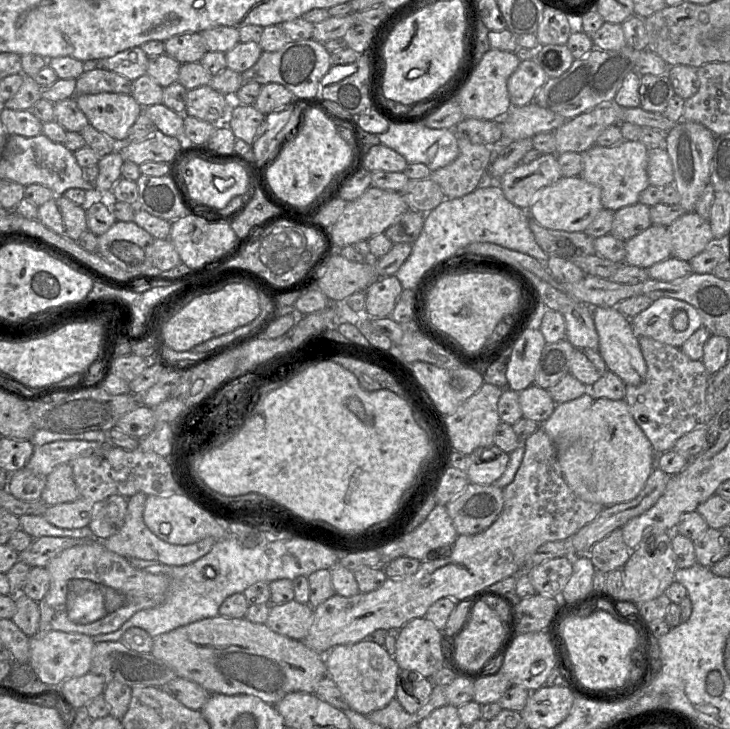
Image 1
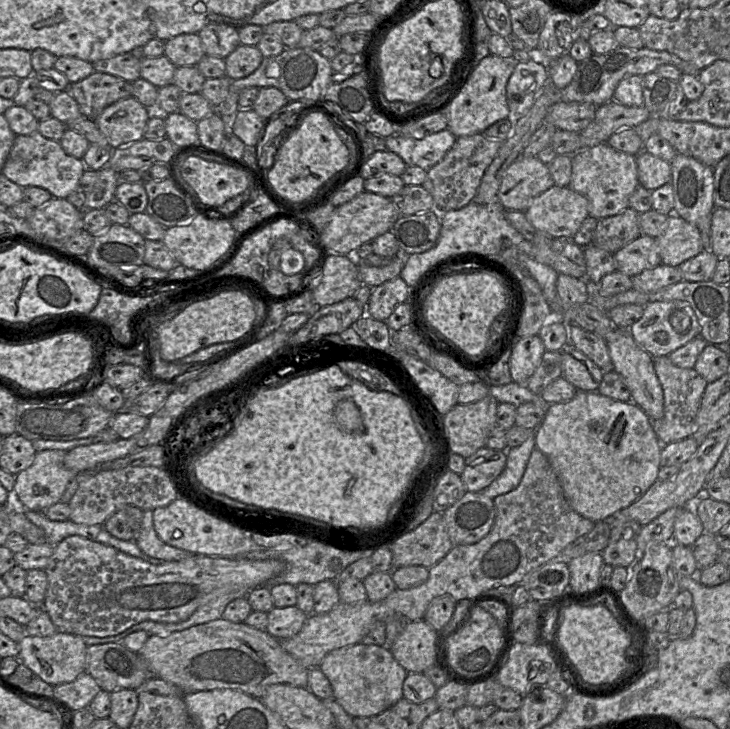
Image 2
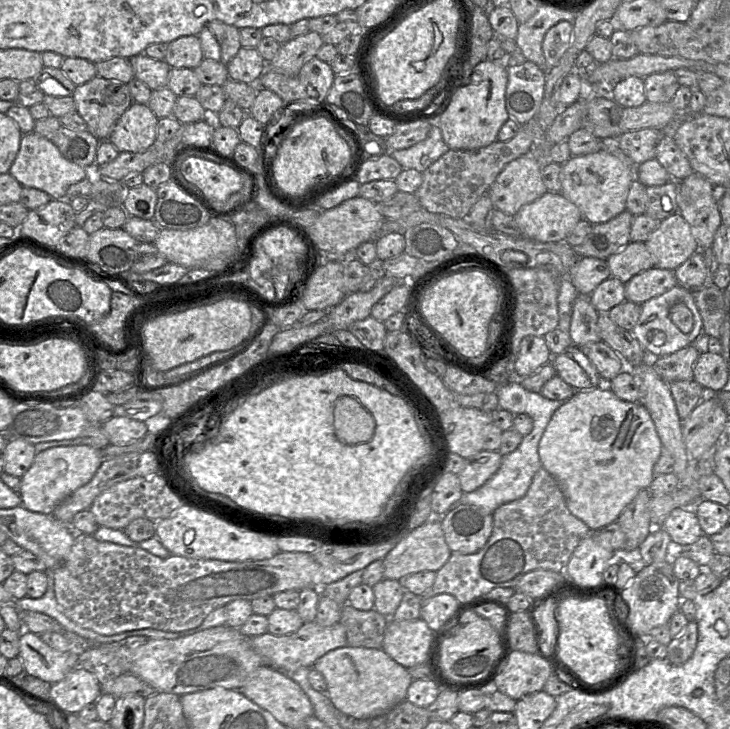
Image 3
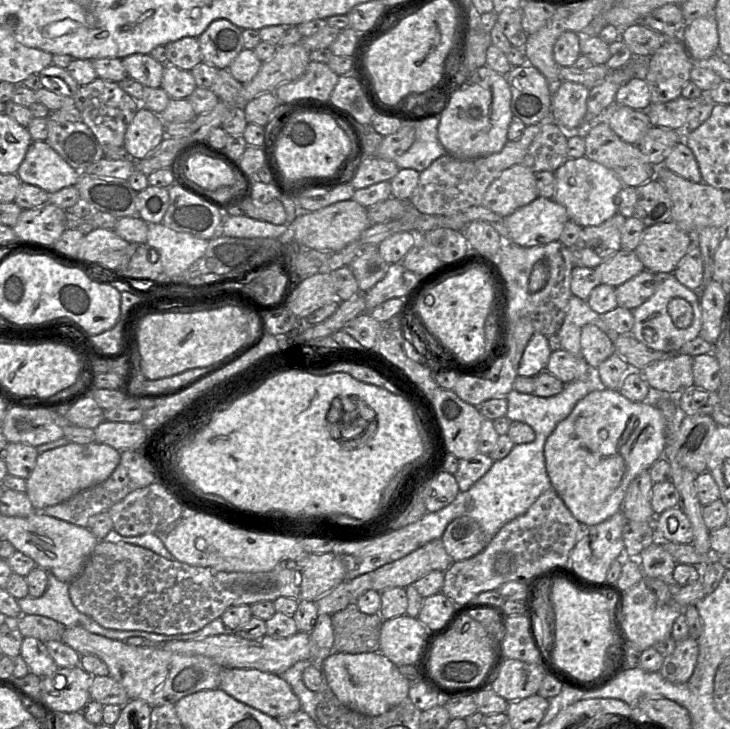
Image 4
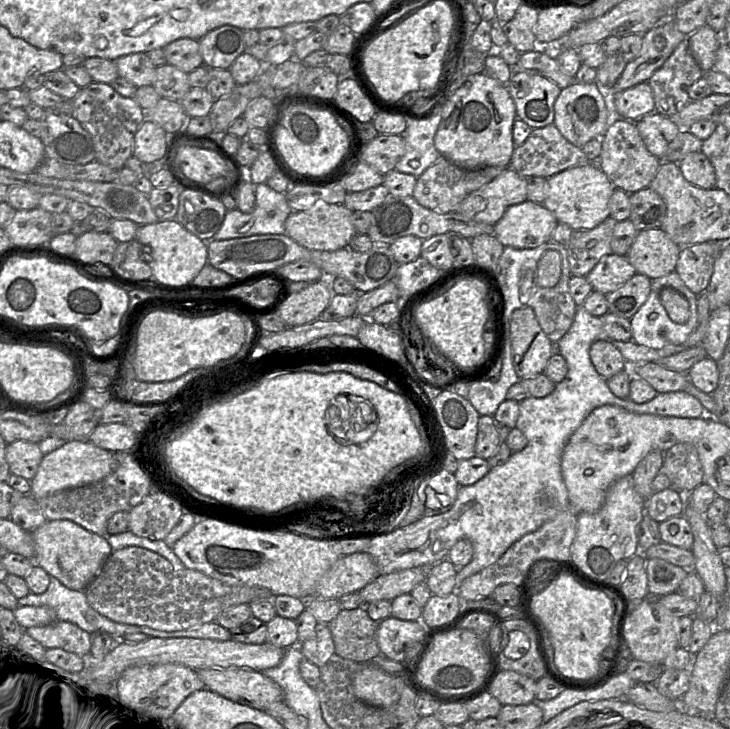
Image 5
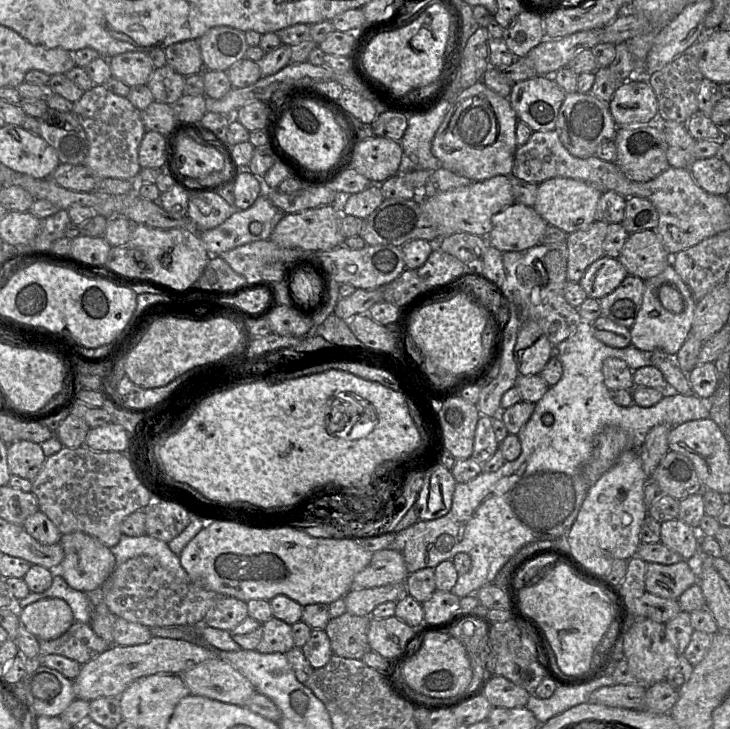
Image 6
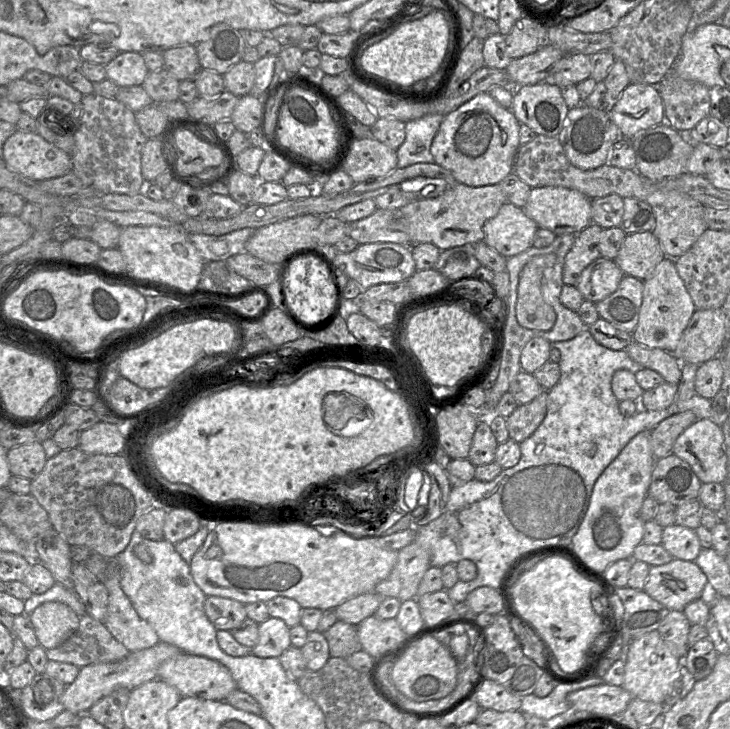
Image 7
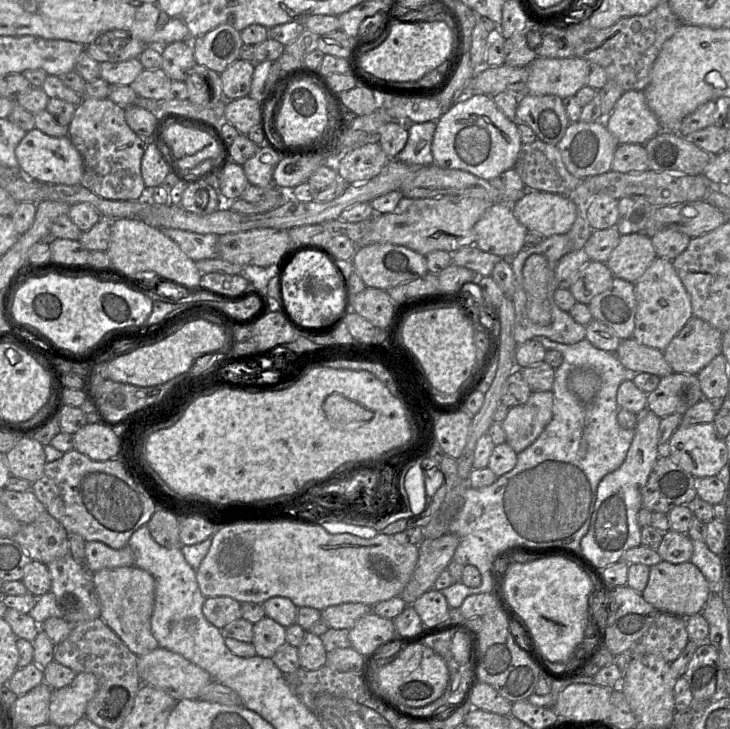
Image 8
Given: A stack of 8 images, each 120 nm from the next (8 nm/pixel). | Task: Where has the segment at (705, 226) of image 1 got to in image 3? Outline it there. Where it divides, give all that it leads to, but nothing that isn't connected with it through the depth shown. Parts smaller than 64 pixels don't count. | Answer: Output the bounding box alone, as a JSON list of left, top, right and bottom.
[645,212,698,271]

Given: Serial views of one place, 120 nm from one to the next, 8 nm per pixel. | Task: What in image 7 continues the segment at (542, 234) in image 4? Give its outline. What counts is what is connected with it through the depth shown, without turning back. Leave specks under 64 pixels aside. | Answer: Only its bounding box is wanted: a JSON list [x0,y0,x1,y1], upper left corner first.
[483,202,539,258]

